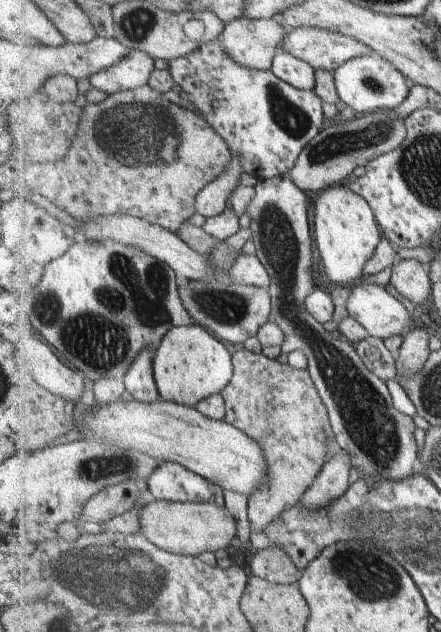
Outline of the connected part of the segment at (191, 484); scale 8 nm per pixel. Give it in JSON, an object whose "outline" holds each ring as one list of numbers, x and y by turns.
{"outline":[[165,461,148,481,157,501,170,502,211,502,214,485,200,474,172,461]]}

